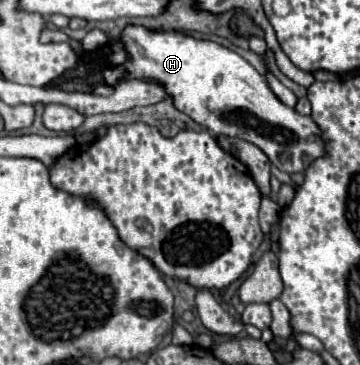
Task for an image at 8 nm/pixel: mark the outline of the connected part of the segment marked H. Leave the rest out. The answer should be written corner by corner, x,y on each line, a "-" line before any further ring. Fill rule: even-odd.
128,26
122,32
130,62
106,68
108,84
124,78
148,80
162,86
174,100
174,106
214,134
240,138
256,144
270,162
288,174
306,172
314,160
326,156
322,130
310,118
282,104
268,82
236,52
208,40
194,40
180,32
152,32
144,26

